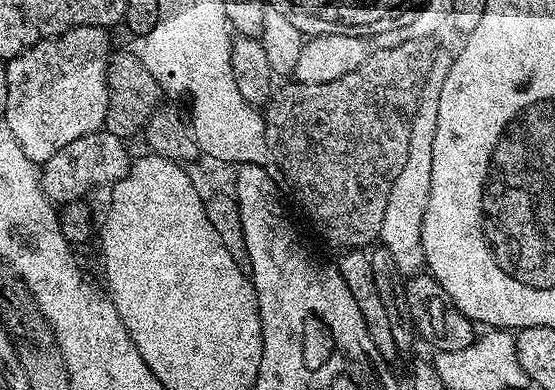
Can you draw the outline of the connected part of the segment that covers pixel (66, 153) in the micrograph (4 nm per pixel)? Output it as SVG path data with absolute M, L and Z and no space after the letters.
M106 131L81 135L81 139L73 139L69 147L61 147L53 159L42 162L39 171L39 182L45 195L56 206L62 207L70 201L86 198L86 193L94 189L110 187L122 179L130 170L132 154L127 154L124 138Z

